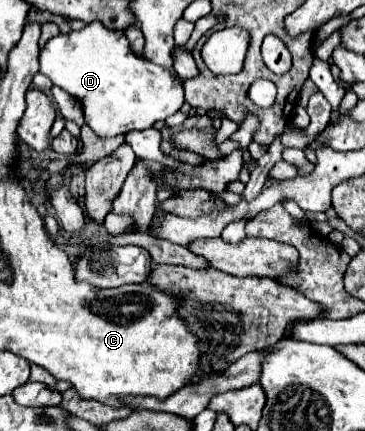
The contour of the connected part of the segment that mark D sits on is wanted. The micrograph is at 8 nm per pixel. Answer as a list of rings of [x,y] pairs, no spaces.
[[[90,23],[82,31],[72,31],[70,35],[56,35],[50,39],[40,53],[40,73],[48,75],[56,87],[64,89],[82,103],[84,119],[98,137],[116,137],[120,133],[148,129],[156,121],[168,119],[184,105],[184,81],[170,69],[132,55],[124,33],[106,29],[102,23]]]

